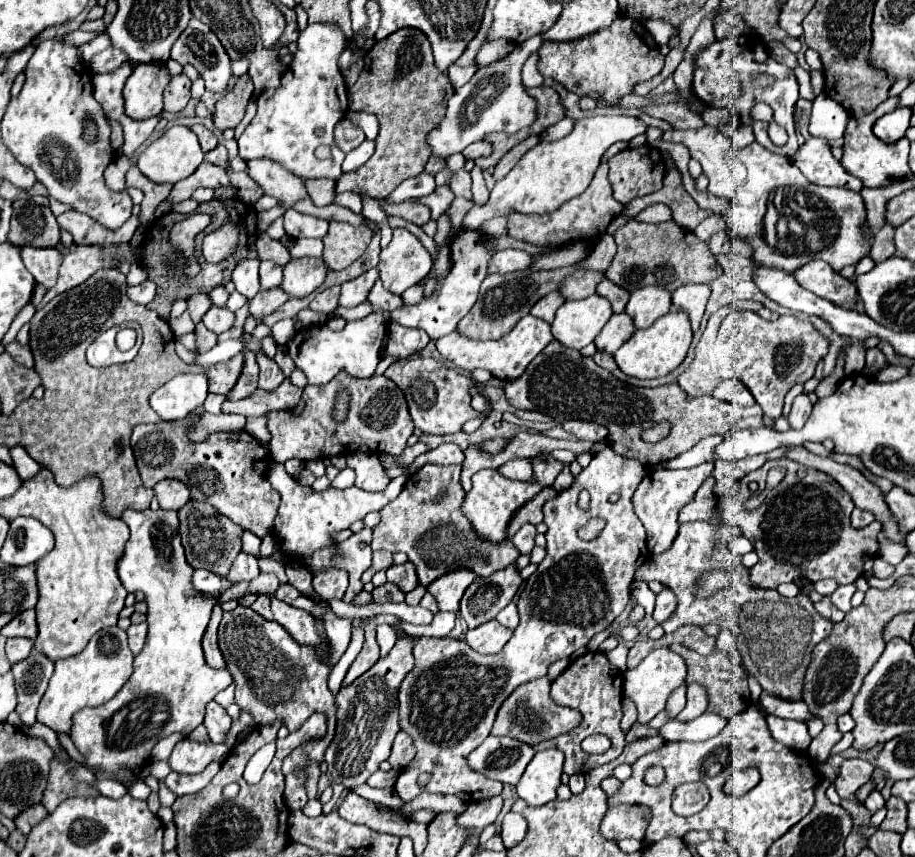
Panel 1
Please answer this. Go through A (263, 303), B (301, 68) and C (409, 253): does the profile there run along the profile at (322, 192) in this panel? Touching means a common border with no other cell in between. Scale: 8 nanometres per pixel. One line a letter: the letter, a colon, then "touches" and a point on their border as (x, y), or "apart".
A: apart
B: touches (321, 177)
C: apart

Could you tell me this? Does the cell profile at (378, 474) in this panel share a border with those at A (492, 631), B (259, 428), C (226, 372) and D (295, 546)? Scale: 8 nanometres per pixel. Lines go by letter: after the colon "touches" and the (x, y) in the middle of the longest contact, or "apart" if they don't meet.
A: apart
B: apart
C: apart
D: touches (371, 491)

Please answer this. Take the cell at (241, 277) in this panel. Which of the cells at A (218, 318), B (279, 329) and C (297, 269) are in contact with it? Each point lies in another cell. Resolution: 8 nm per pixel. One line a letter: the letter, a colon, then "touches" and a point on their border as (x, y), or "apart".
A: apart
B: apart
C: apart

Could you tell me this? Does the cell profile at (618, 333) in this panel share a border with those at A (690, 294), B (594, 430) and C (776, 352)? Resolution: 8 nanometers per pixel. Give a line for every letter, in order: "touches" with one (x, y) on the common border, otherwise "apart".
A: apart
B: apart
C: apart

